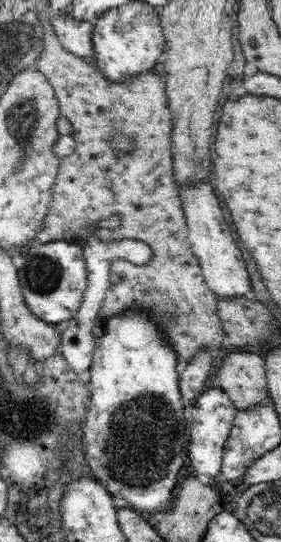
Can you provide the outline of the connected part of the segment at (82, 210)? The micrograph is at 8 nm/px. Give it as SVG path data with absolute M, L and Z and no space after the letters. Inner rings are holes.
M47 18L42 24L42 50L41 53L35 58L34 67L39 69L45 77L48 79L48 82L54 88L55 96L59 101L59 110L60 116L65 117L71 121L73 132L72 137L75 139L76 147L75 150L71 151L71 154L64 156L60 159L59 168L57 168L57 176L55 178L55 184L53 188L51 188L51 208L49 208L49 212L47 212L47 216L43 218L44 224L39 227L37 230L37 234L35 234L35 243L47 243L53 242L57 240L64 240L64 234L69 231L71 233L77 233L77 237L83 237L83 242L86 242L86 232L91 231L95 237L99 237L102 241L107 241L110 243L111 241L123 240L123 238L137 239L143 240L143 242L147 242L149 246L152 248L152 259L149 263L143 266L137 266L129 261L124 259L113 259L111 260L110 266L110 280L109 286L107 288L107 292L105 294L105 300L102 302L101 310L99 313L99 317L103 318L104 322L109 320L109 318L121 314L123 310L127 310L127 308L142 308L142 310L146 310L148 314L155 316L155 322L159 325L159 330L162 330L164 334L167 336L166 341L172 343L170 346L178 356L178 372L183 372L185 368L185 364L199 352L199 348L206 348L207 350L211 350L211 353L215 348L227 349L225 340L223 338L223 329L221 329L221 321L219 321L219 315L217 314L217 301L216 294L207 286L205 282L200 262L198 261L197 256L191 250L188 232L187 232L187 222L185 220L185 215L183 212L182 202L180 199L180 194L178 191L178 184L176 183L175 177L173 176L173 159L171 152L171 131L172 131L172 116L168 107L167 95L166 95L166 78L159 78L157 74L153 73L145 73L140 74L139 77L134 77L124 81L123 83L109 81L103 71L94 63L89 60L75 56L67 49L61 46L61 42L57 38L56 32L54 31L54 26L49 18ZM113 215L121 216L121 226L119 228L110 230L107 228L99 228L98 224L100 220L109 218Z

